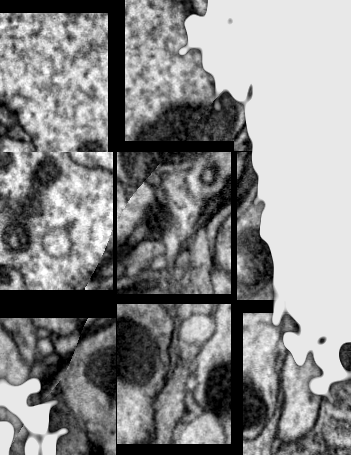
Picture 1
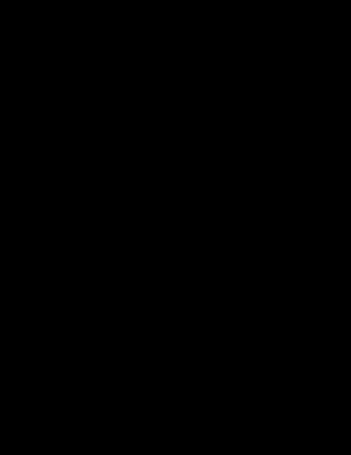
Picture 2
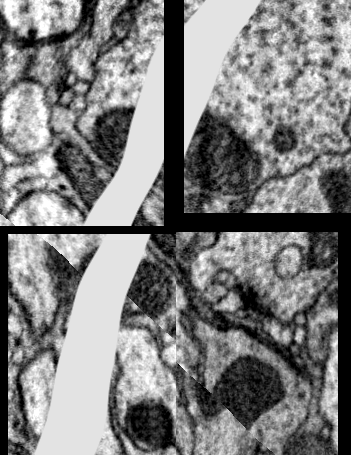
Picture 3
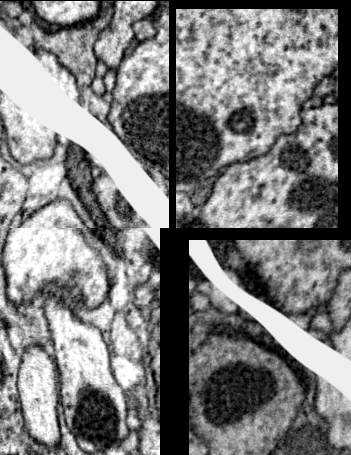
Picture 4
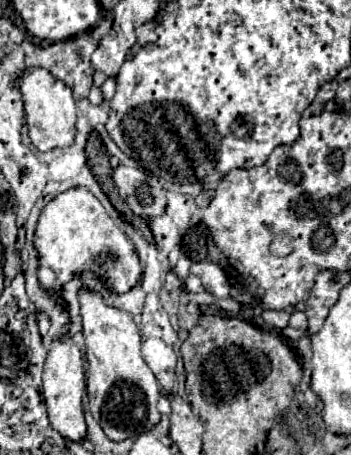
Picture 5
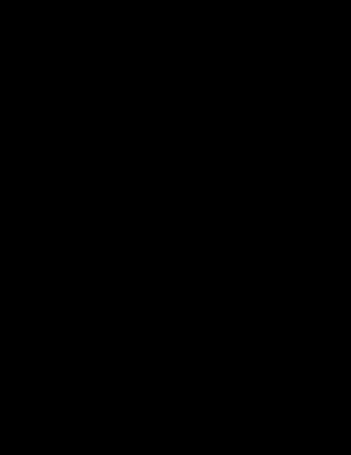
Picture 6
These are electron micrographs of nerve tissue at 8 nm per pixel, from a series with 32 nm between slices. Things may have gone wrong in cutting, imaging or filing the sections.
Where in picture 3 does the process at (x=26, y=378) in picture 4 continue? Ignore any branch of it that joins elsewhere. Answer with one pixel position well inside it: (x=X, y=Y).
(x=39, y=380)

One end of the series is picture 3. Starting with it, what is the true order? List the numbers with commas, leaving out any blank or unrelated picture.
3, 1, 5, 4

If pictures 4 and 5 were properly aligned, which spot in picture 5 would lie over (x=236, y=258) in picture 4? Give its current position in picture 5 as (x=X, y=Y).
(x=217, y=253)

